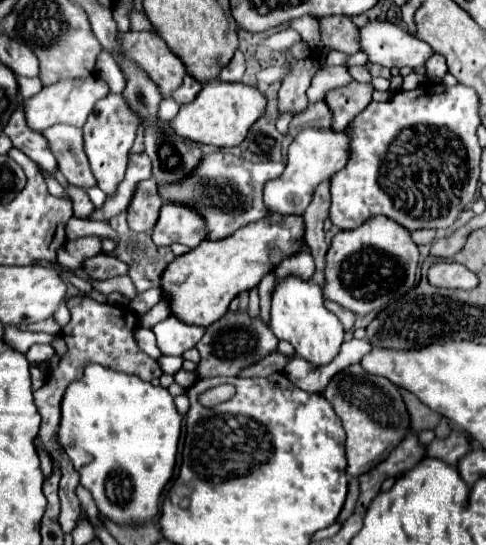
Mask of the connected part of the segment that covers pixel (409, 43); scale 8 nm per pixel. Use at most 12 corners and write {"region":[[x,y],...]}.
{"region":[[392,23],[360,27],[368,59],[424,69],[436,55],[426,41]]}

